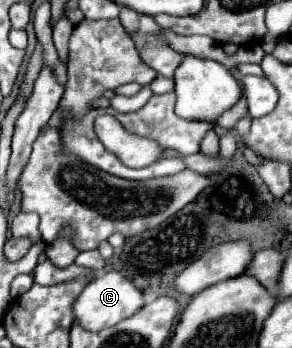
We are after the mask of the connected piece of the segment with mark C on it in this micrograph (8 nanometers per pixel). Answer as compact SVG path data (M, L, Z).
M107 272L85 286L85 290L81 292L73 310L75 310L75 320L79 320L83 324L83 328L103 330L103 328L119 324L125 318L131 318L131 314L139 312L143 308L143 304L145 304L145 300L143 300L143 292L139 288L135 288L123 274Z

